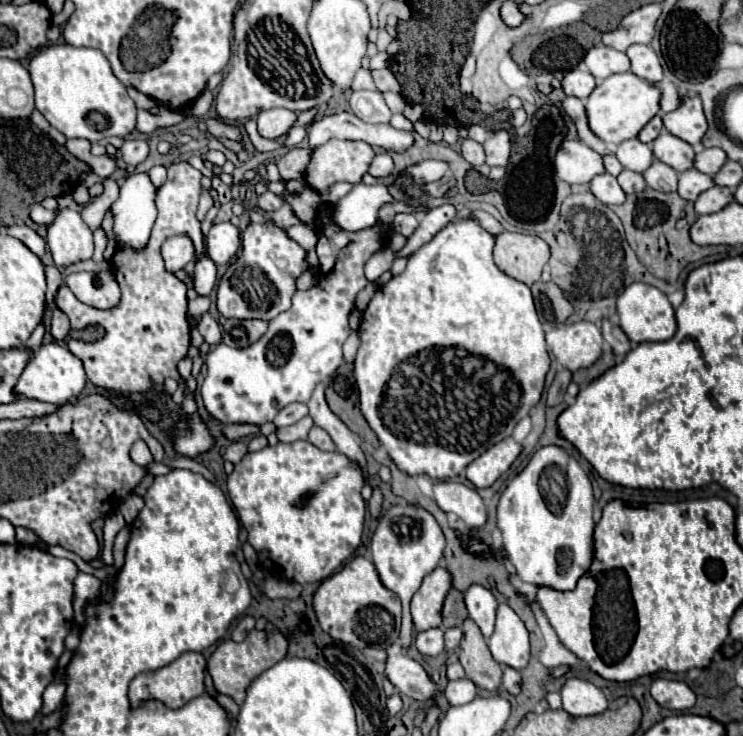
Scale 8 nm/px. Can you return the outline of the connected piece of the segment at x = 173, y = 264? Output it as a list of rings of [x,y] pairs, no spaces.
[[[174,235],[170,239],[164,241],[162,245],[162,257],[164,263],[168,267],[168,271],[178,271],[184,269],[186,263],[190,263],[194,259],[196,251],[194,251],[194,243],[188,235]]]

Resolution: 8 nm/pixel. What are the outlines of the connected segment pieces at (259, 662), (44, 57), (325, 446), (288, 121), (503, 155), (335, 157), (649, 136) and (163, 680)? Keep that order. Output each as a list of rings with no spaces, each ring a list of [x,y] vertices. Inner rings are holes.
[[[252,629],[248,633],[248,637],[242,641],[242,643],[236,643],[232,639],[228,641],[222,641],[216,651],[208,657],[208,671],[212,675],[212,681],[214,681],[214,689],[222,695],[228,695],[236,701],[236,705],[242,705],[244,701],[244,695],[246,695],[246,687],[266,669],[270,669],[272,665],[276,665],[280,659],[284,659],[288,655],[288,637],[278,631],[278,629],[272,629],[270,633],[268,631],[258,631],[258,629]]]
[[[52,45],[42,47],[28,61],[28,71],[36,91],[36,109],[48,119],[52,127],[56,127],[68,139],[86,139],[90,143],[100,141],[104,137],[126,137],[136,129],[136,105],[130,99],[122,81],[112,73],[110,61],[98,49],[72,47],[72,45]]]
[[[312,427],[312,429],[310,429],[308,441],[310,441],[312,445],[316,445],[318,449],[322,449],[322,451],[336,451],[336,445],[334,445],[332,437],[330,437],[324,429],[320,429],[320,427]]]
[[[268,109],[260,111],[256,123],[258,123],[258,133],[266,139],[278,139],[286,135],[294,125],[296,125],[296,113],[290,109]]]
[[[498,131],[494,135],[490,135],[483,144],[486,149],[486,164],[490,165],[506,165],[508,157],[510,157],[510,135],[506,131]]]
[[[330,139],[328,143],[316,147],[312,151],[312,159],[306,167],[306,173],[304,173],[304,181],[310,189],[314,189],[316,193],[324,195],[328,193],[328,189],[340,181],[346,181],[346,183],[360,183],[362,177],[368,173],[368,167],[374,159],[374,149],[368,145],[368,143],[360,143],[360,141],[340,141],[340,139]]]
[[[656,115],[656,117],[652,119],[652,123],[648,123],[648,127],[644,127],[644,131],[640,131],[638,139],[640,139],[642,143],[652,143],[660,133],[662,133],[662,117]]]
[[[182,653],[176,661],[150,671],[150,673],[140,673],[132,679],[130,683],[130,705],[132,709],[138,709],[140,705],[144,705],[146,701],[160,701],[164,703],[168,709],[180,709],[184,707],[190,699],[198,697],[204,693],[204,669],[206,669],[206,659],[202,653]]]

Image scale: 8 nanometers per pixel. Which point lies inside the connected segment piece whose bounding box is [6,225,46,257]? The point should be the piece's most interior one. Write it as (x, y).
(29, 237)

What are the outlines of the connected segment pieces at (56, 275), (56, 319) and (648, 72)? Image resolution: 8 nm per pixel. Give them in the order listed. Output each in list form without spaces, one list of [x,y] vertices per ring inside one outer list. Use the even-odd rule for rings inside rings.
[[[46,267],[46,281],[48,281],[48,291],[46,291],[46,303],[54,303],[54,297],[58,293],[60,287],[64,287],[64,273],[58,269],[58,267]]]
[[[54,309],[54,313],[52,313],[52,335],[54,335],[54,339],[62,341],[68,335],[68,331],[70,331],[68,317],[64,315],[64,311]]]
[[[632,45],[632,47],[628,47],[626,55],[632,61],[632,73],[636,73],[638,77],[642,77],[650,83],[658,83],[664,79],[658,55],[654,53],[654,49],[650,45]]]

